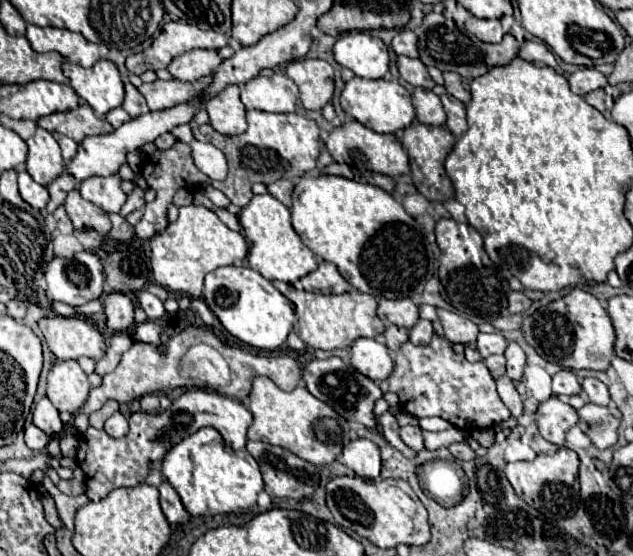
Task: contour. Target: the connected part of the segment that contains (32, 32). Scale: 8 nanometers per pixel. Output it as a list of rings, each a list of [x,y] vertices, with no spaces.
[[[26,25],[26,37],[34,51],[58,51],[66,61],[80,67],[92,67],[100,59],[98,45],[86,41],[80,33],[72,33],[68,29]]]

